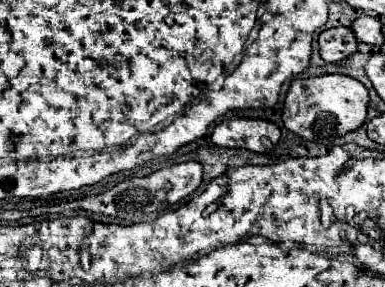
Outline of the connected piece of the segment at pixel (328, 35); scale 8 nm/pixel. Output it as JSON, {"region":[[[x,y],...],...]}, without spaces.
{"region":[[[350,27],[326,29],[318,37],[320,57],[328,63],[338,63],[356,51],[356,37]]]}

